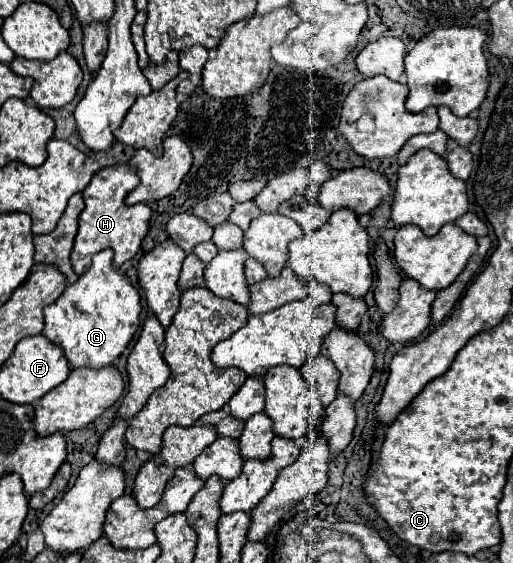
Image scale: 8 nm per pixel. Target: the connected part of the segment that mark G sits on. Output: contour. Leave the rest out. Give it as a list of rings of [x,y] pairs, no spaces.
[[[111,250],[97,252],[93,256],[93,266],[45,308],[45,326],[41,334],[63,350],[71,368],[105,368],[113,364],[139,326],[139,292],[123,272],[111,266],[111,258]]]

